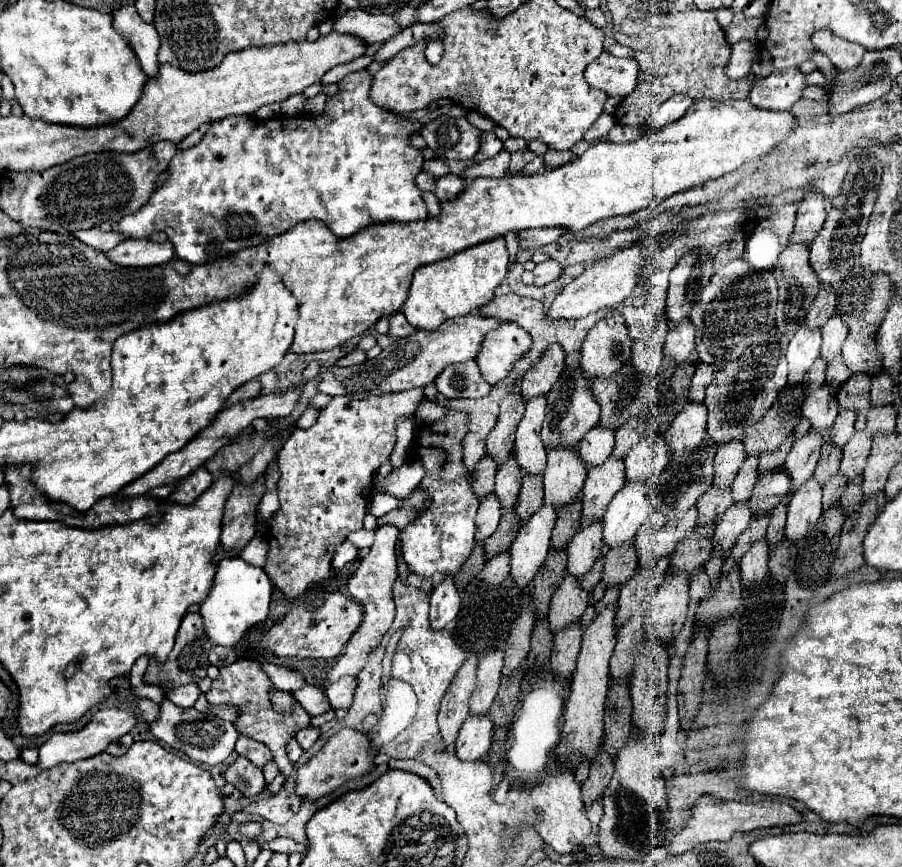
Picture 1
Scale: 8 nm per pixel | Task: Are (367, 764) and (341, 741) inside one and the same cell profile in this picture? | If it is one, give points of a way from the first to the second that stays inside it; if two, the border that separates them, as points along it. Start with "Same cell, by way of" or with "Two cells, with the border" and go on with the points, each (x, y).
Same cell, by way of (365, 762)

